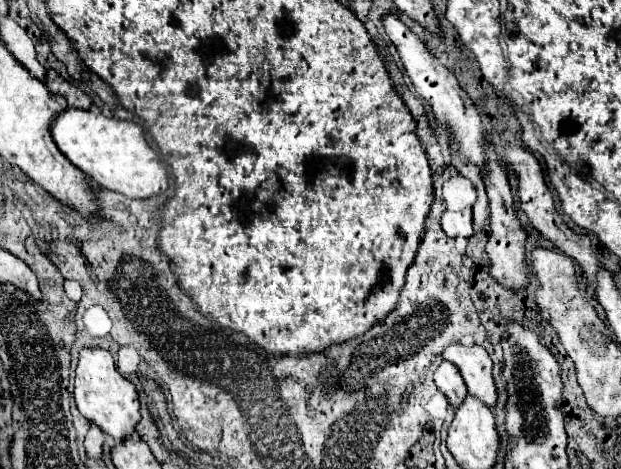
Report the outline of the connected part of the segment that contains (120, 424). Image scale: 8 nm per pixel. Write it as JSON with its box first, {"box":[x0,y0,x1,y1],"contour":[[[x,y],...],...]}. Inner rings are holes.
{"box":[74,348,142,444],"contour":[[[84,348],[80,352],[80,362],[76,368],[74,398],[80,414],[88,422],[96,424],[102,432],[110,434],[116,444],[120,444],[120,440],[130,436],[130,432],[136,430],[136,424],[142,418],[136,386],[116,370],[112,354],[102,348]]]}

